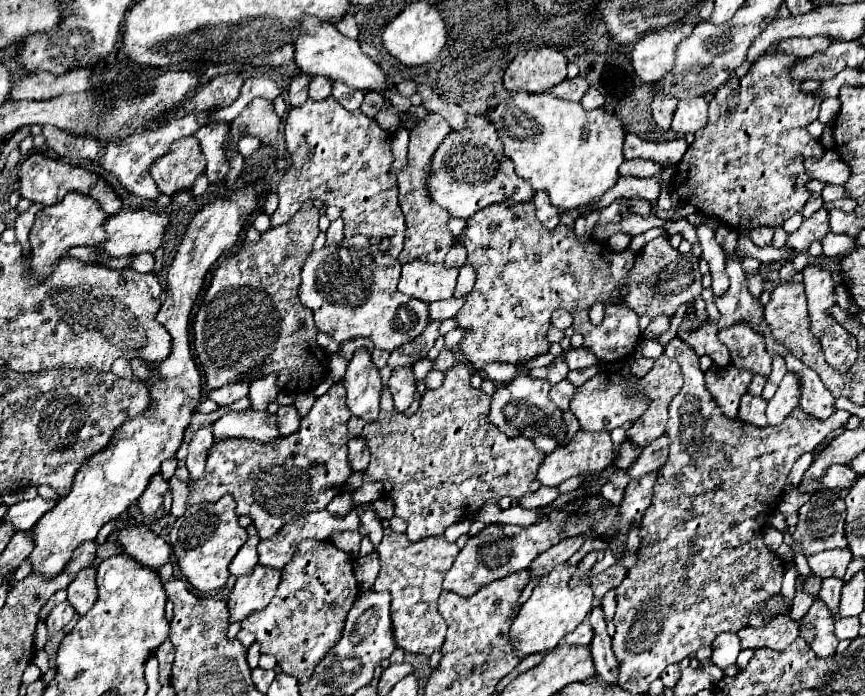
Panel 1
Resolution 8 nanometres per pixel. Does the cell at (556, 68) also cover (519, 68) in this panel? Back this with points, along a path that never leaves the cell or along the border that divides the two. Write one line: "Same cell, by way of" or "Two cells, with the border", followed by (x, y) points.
Same cell, by way of (538, 64)

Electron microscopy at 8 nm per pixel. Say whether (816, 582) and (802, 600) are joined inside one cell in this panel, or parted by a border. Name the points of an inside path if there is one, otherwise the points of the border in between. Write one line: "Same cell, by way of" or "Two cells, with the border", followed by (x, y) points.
Two cells, with the border (801, 576), (801, 588), (804, 592), (806, 592), (808, 595), (814, 598)

